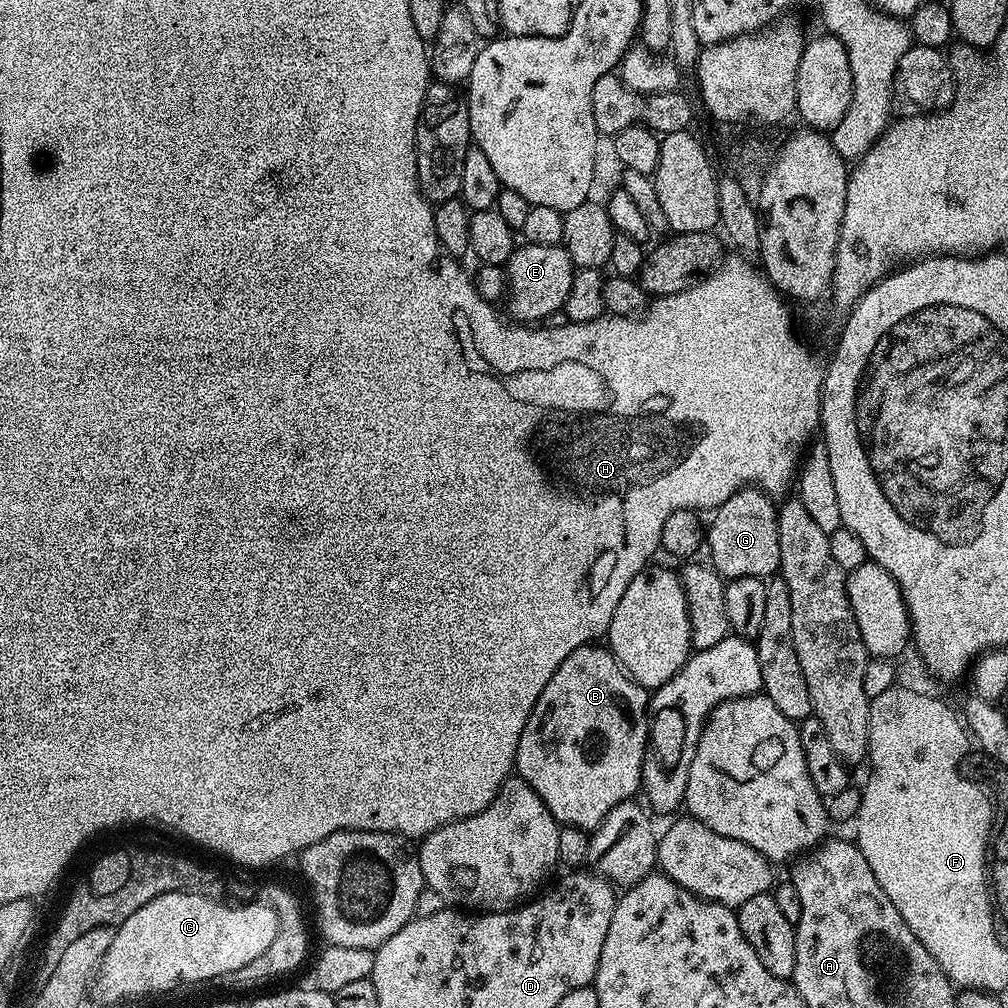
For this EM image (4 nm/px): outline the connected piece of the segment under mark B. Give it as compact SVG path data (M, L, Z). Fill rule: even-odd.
M585 646L574 650L574 654L570 654L570 658L566 658L566 662L562 662L562 666L558 666L558 670L554 670L554 678L550 678L550 682L546 682L546 690L542 690L542 694L538 694L538 702L534 702L534 710L522 730L522 738L518 738L518 750L514 761L515 775L521 776L536 791L538 798L542 798L542 802L546 802L550 814L557 822L570 828L585 830L594 830L606 818L606 814L614 805L633 799L641 791L640 775L642 774L644 752L648 748L650 723L649 689L635 684L632 677L620 667L620 663L607 647L596 647L600 646Z

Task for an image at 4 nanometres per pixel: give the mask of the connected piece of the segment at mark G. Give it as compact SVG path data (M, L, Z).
M755 486L739 488L733 496L726 498L719 508L711 513L712 521L706 524L706 553L711 567L715 568L721 576L728 580L740 578L772 578L780 570L780 539L778 538L778 515L777 505L773 497L766 492L761 492Z

